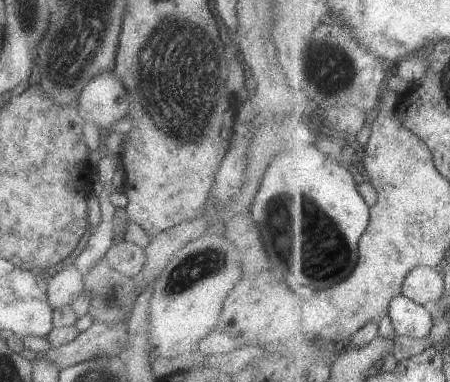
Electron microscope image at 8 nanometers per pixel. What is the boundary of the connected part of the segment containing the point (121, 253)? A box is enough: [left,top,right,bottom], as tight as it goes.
[104,240,145,278]

